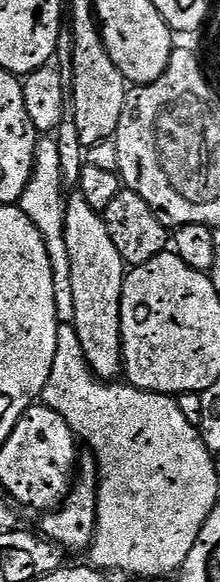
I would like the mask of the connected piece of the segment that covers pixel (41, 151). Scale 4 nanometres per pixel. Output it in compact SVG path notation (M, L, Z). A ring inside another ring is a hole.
M44 136L36 143L36 159L32 169L32 178L26 184L19 200L22 213L32 221L43 236L46 252L50 260L50 268L54 276L54 304L56 305L56 321L61 324L74 323L74 288L70 280L70 256L66 252L64 239L64 158L60 155L60 146L55 137Z

